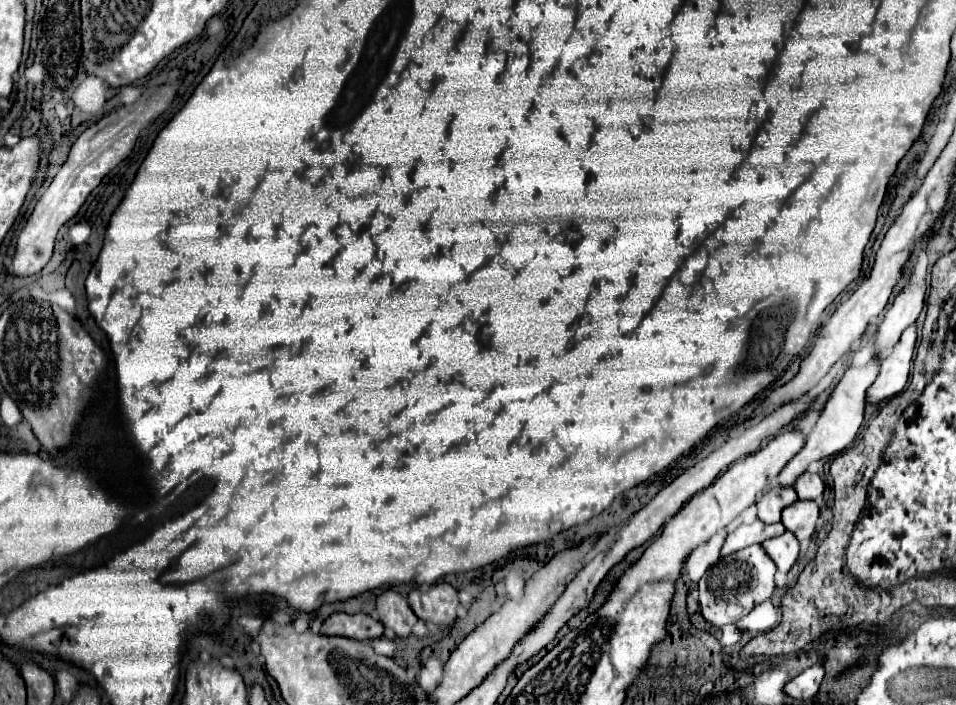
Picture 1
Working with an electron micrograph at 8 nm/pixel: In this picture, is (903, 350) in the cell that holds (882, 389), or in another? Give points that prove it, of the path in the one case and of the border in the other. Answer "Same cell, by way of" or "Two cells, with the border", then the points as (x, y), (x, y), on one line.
Same cell, by way of (895, 371)

